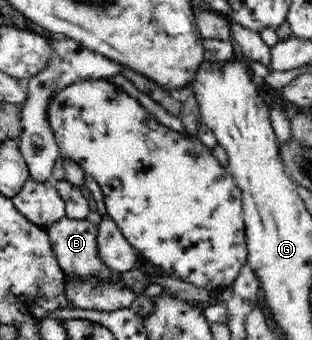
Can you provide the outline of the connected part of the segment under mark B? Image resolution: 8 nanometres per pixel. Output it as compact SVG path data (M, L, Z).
M67 216L61 217L57 223L53 223L51 227L47 227L47 234L51 240L51 248L57 256L57 263L65 274L72 277L85 278L90 274L100 278L100 281L120 283L120 272L110 270L105 267L105 263L101 261L101 256L97 252L97 226L89 222L87 219L69 219Z

